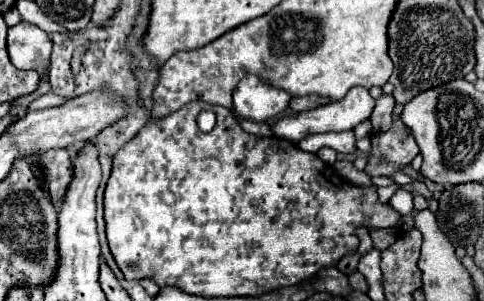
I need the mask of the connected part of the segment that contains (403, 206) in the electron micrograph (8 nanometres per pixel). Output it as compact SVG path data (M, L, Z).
M399 188L395 192L395 196L389 200L389 204L399 212L399 214L409 214L413 212L413 196L409 192L405 192L403 188Z

